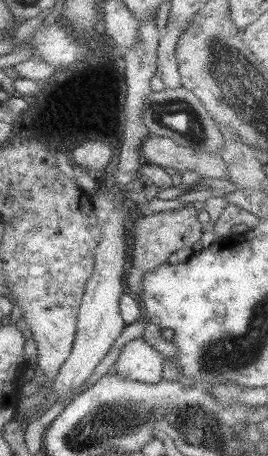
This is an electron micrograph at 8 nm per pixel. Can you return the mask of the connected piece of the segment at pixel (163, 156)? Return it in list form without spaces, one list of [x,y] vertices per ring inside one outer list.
[[[147,136],[140,145],[140,158],[145,164],[173,168],[176,171],[192,170],[201,178],[227,177],[227,167],[218,153],[179,146],[163,136]]]

